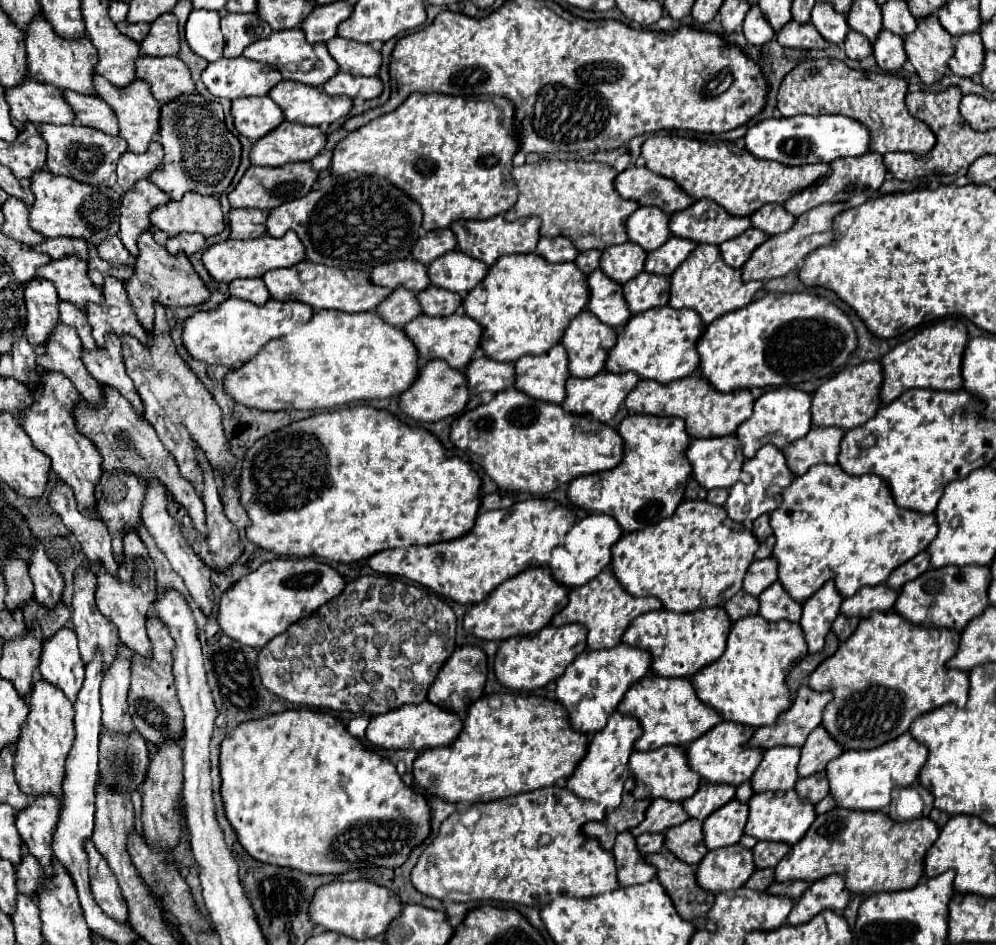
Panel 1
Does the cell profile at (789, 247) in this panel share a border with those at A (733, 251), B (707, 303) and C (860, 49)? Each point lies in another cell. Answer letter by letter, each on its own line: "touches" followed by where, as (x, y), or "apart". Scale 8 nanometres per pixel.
A: touches (753, 251)
B: touches (750, 280)
C: apart

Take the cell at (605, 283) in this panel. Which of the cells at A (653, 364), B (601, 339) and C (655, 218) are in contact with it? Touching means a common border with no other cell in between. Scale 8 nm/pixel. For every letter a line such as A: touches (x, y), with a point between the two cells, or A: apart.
A: touches (625, 323)
B: touches (600, 319)
C: apart

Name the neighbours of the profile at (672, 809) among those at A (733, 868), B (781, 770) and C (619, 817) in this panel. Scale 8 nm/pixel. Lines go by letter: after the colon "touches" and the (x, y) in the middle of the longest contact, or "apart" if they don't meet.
A: apart
B: apart
C: touches (645, 812)

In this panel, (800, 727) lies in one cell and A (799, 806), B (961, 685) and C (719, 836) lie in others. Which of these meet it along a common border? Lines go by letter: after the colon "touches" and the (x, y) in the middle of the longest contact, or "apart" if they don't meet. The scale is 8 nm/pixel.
A: apart
B: touches (821, 691)
C: apart

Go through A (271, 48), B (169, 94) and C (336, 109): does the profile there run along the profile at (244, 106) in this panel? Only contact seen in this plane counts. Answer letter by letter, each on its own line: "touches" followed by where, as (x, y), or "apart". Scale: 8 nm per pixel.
A: apart
B: apart
C: touches (278, 105)

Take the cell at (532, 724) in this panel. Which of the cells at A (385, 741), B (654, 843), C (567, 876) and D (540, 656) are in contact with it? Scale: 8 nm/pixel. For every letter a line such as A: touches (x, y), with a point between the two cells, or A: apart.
A: touches (451, 741)
B: apart
C: touches (518, 793)
D: touches (522, 692)

